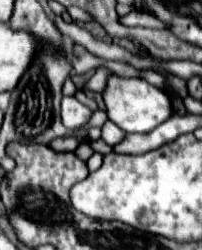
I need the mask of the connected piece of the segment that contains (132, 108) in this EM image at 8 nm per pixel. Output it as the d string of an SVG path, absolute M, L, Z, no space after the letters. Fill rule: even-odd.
M110 76L106 90L102 92L106 102L106 114L108 118L120 126L124 132L138 132L148 134L162 122L166 122L172 116L172 102L170 98L144 78L122 78L122 76Z

